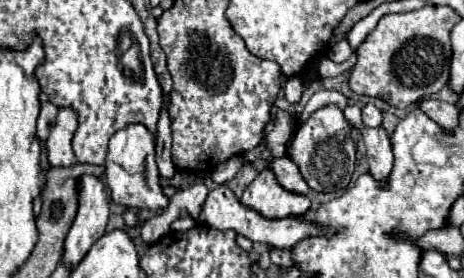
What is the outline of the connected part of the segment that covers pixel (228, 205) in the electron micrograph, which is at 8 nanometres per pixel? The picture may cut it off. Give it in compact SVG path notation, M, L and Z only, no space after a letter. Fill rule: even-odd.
M225 184L219 188L213 188L209 192L209 196L203 202L201 212L199 212L199 224L215 228L215 230L233 230L237 234L243 234L251 242L263 242L263 244L269 244L275 248L293 248L299 240L303 240L307 236L319 236L321 234L321 228L317 224L307 224L303 220L293 220L293 218L275 218L275 220L265 218L257 210L241 204L235 198L233 190Z

